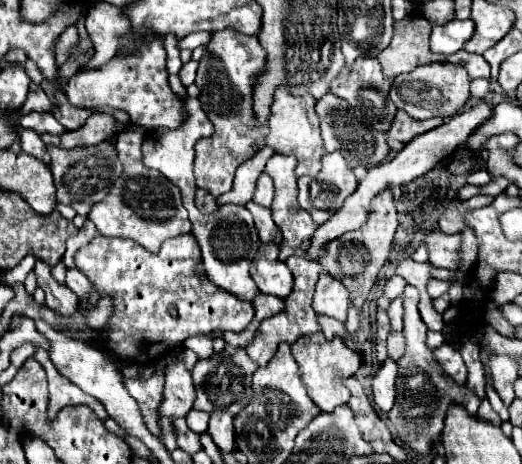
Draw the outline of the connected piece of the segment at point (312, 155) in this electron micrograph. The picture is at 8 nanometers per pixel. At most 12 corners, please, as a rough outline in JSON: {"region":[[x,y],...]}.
{"region":[[274,92],[266,146],[320,170],[324,142],[310,94]]}

